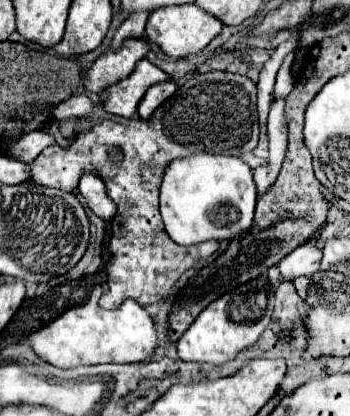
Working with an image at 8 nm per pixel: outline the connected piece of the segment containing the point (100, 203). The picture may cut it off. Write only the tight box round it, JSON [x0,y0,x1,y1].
[79,172,115,220]

